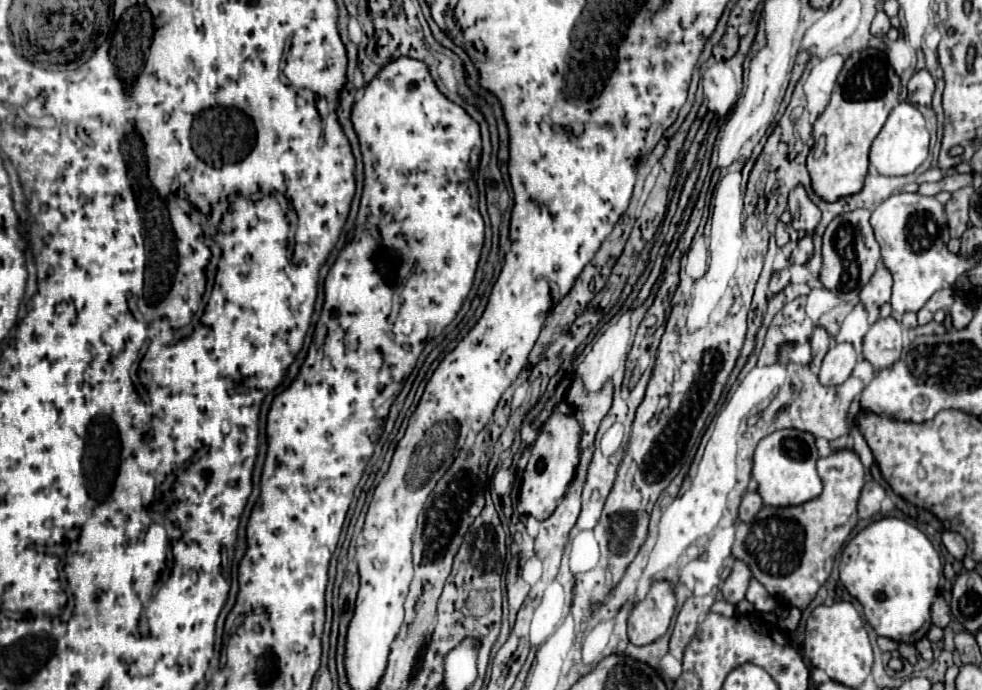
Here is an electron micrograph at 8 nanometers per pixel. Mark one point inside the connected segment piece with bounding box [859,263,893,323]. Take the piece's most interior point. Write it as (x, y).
(878, 291)

